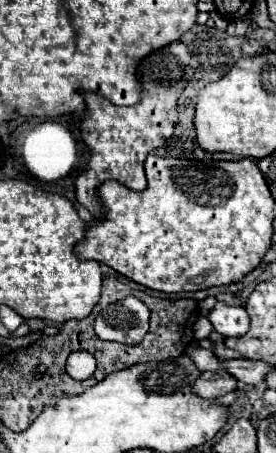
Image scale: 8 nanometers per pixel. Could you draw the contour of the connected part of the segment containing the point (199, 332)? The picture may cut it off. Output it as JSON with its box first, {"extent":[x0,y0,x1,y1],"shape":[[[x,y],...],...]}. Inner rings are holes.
{"extent":[195,317,213,341],"shape":[[[199,317],[199,321],[195,323],[195,339],[201,341],[205,337],[209,337],[213,331],[213,325],[207,321],[207,317]]]}

